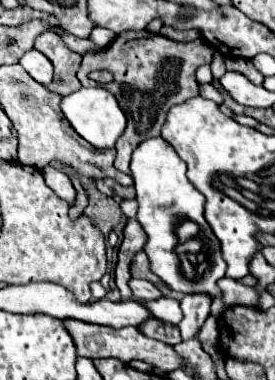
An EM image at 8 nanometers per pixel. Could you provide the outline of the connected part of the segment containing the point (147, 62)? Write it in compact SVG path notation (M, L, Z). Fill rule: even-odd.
M142 30L142 32L122 32L104 52L86 54L82 58L78 70L78 80L82 82L82 86L94 84L88 78L92 70L110 70L114 74L114 82L106 84L106 88L116 96L120 108L128 118L128 126L120 136L120 140L116 142L118 154L114 166L120 172L130 174L130 156L140 142L144 142L146 138L160 136L160 128L172 104L180 104L184 100L190 100L192 96L198 96L196 68L212 62L212 54L214 48L206 44L202 38L184 44Z

